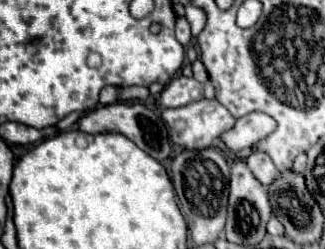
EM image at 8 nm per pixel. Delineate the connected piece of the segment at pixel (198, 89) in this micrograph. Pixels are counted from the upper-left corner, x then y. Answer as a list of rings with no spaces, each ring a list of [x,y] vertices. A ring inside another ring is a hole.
[[[183,75],[171,79],[161,93],[163,107],[183,107],[197,99],[203,99],[203,85],[193,77],[183,77]]]

